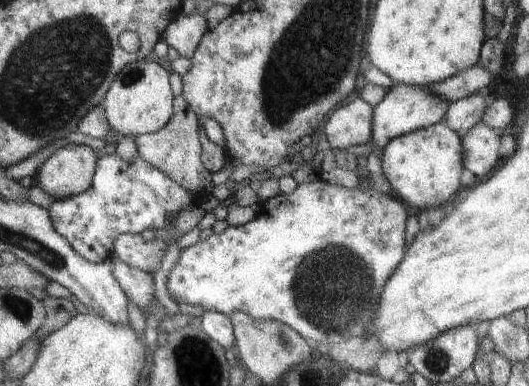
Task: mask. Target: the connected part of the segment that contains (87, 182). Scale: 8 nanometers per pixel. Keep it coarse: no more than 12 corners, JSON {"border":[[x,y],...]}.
{"border":[[70,143],[39,168],[39,186],[57,200],[87,192],[98,162]]}

